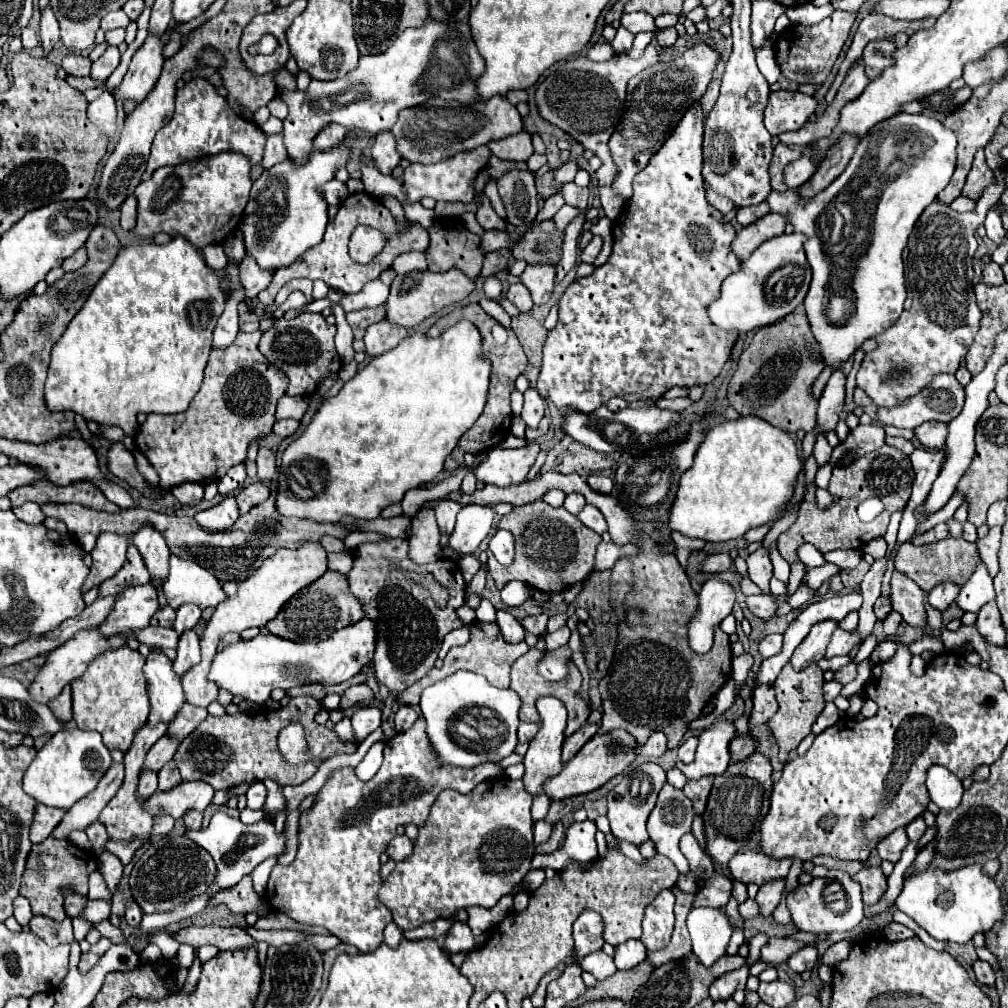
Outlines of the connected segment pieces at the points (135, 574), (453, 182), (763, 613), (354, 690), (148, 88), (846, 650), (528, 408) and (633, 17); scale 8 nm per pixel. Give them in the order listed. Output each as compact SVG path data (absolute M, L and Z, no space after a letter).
M129 545L125 565L117 571L117 575L113 575L113 577L107 579L103 585L99 585L99 597L117 595L117 593L123 591L125 587L143 585L143 583L149 583L147 567L143 567L143 559L141 559L139 551L137 551L133 545Z
M481 145L473 151L459 153L435 165L419 165L419 163L409 165L403 173L403 185L407 189L409 201L421 201L423 197L431 197L435 201L471 203L475 199L473 181L477 173L487 165L489 157L491 157L491 149L487 145Z
M757 595L757 597L747 597L747 607L749 611L759 617L761 621L769 621L771 617L775 617L777 611L777 603L773 599L773 595Z
M353 685L349 687L343 697L341 697L341 703L339 703L339 709L349 709L353 707L357 701L363 701L363 699L371 699L373 697L373 691L369 685Z
M157 35L147 37L147 41L133 55L123 81L113 89L115 99L141 103L153 91L165 61L161 55L163 47L165 45L161 43L161 37Z
M839 627L835 629L833 637L831 637L831 643L827 647L827 659L835 657L835 655L849 655L853 651L855 645L859 645L863 639L861 639L861 633L859 631L841 631Z
M527 389L525 393L525 405L523 405L523 411L521 411L521 417L525 419L525 423L529 427L537 427L541 417L543 417L543 411L545 411L545 399L539 395L537 389Z
M627 13L621 17L621 25L627 27L631 33L641 33L641 31L657 31L653 17L647 13Z

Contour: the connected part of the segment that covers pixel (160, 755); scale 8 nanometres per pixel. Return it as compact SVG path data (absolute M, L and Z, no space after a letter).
M163 735L147 753L145 761L143 761L143 769L151 769L155 773L159 773L159 769L173 759L175 751L179 747L179 741L177 739L171 739L167 735Z

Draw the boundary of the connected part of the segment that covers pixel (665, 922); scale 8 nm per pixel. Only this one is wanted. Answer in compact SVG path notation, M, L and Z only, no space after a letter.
M663 889L651 905L645 909L645 919L643 919L643 945L647 951L659 951L667 947L671 933L673 933L673 905L675 905L675 895L671 889Z

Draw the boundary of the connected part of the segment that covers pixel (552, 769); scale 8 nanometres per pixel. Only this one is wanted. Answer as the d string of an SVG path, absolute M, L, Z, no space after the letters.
M539 699L537 701L537 711L541 715L541 729L535 735L535 739L529 743L529 749L527 749L527 755L525 755L525 761L523 761L523 765L525 765L523 783L525 783L527 793L533 795L533 799L535 799L533 801L533 819L535 821L545 819L545 815L549 811L549 805L551 805L551 799L543 791L543 783L549 777L555 777L563 769L561 745L563 745L563 739L565 739L563 731L565 731L565 723L567 723L567 711L561 709L561 701L559 699Z

